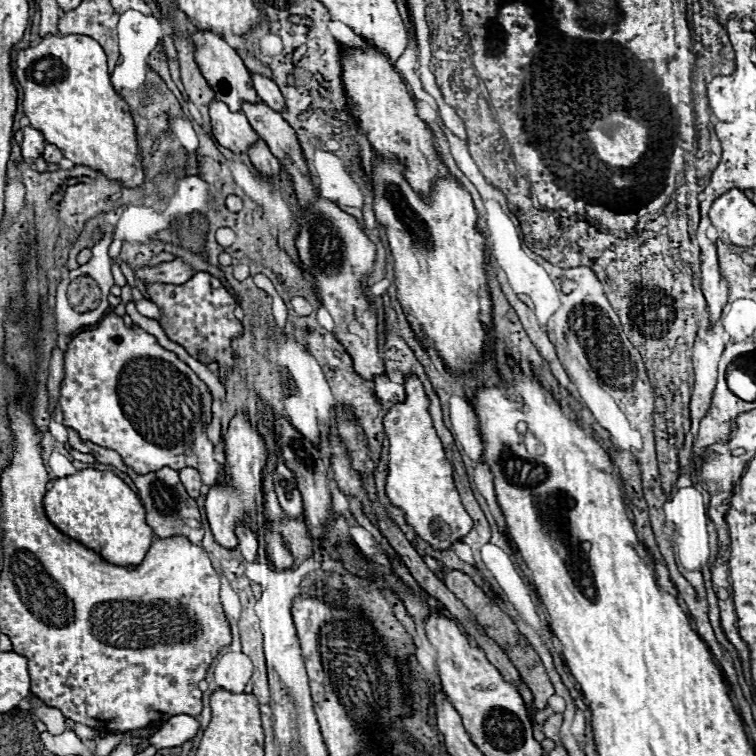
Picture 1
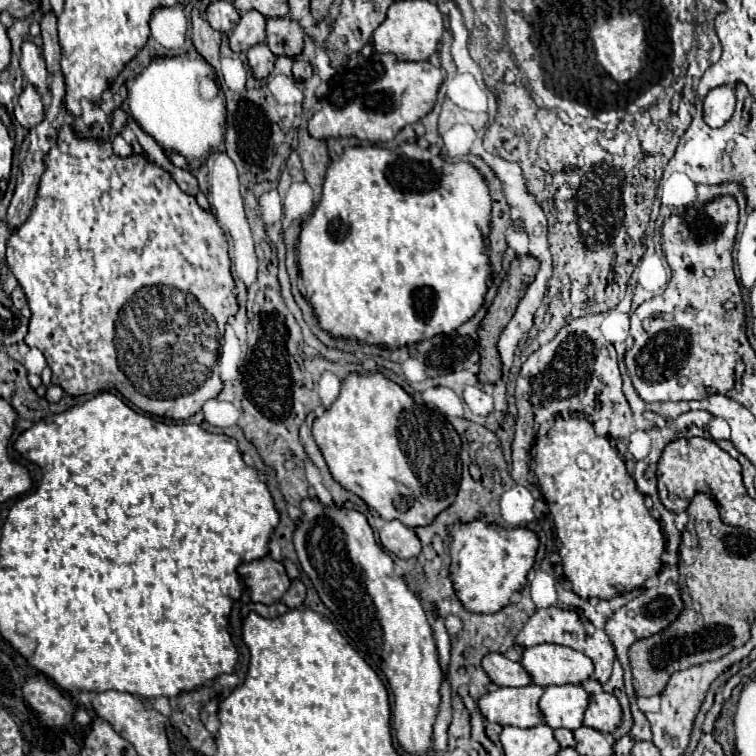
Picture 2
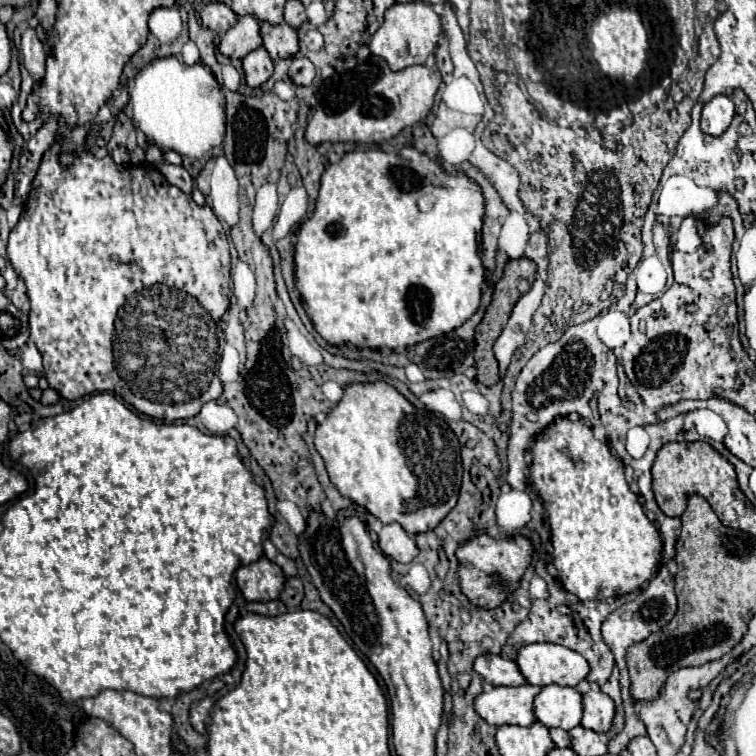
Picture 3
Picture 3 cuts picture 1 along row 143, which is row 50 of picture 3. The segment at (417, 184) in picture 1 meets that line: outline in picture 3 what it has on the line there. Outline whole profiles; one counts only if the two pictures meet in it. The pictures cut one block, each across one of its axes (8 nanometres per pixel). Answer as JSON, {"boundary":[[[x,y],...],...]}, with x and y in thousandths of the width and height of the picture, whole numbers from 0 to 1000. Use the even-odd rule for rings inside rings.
{"boundary":[[[540,3],[540,5],[521,5],[508,19],[508,32],[492,48],[487,63],[495,74],[511,79],[519,95],[534,93],[548,85],[561,85],[563,77],[574,69],[577,53],[585,45],[582,21],[571,13],[569,5],[561,3]]]}

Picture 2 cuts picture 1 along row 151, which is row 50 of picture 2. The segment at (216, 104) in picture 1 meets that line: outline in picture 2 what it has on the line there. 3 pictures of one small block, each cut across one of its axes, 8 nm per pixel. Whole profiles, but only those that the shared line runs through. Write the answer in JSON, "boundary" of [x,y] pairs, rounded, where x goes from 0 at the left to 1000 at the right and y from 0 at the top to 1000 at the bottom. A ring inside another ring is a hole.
{"boundary":[[[323,16],[315,34],[302,45],[302,58],[307,69],[325,69],[339,58],[347,58],[352,53],[352,42],[349,42],[349,29],[352,24],[339,16]]]}

